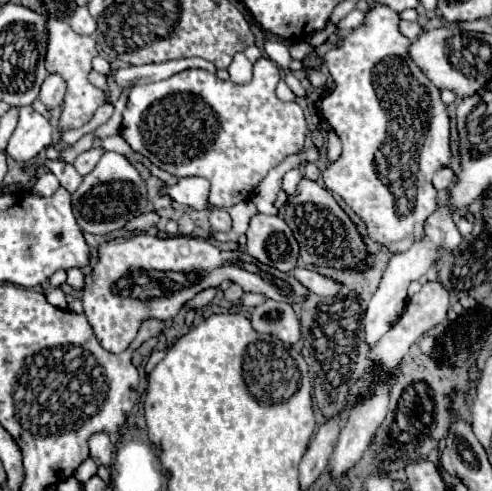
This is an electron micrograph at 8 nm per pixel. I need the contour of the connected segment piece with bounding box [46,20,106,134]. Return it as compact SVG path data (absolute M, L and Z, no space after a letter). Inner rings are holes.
M48 20L46 22L48 28L48 40L46 40L46 72L48 74L60 74L68 88L66 88L66 98L62 104L62 112L60 118L56 120L56 130L62 134L66 130L74 130L80 128L84 124L90 122L90 118L94 116L94 112L106 104L104 92L96 86L90 84L88 74L92 72L92 60L100 54L98 52L98 42L94 36L84 36L84 34L76 34L68 22L62 20Z

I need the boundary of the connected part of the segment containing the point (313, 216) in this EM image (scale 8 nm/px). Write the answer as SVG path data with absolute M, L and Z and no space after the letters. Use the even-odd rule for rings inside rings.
M302 178L294 196L288 196L286 206L280 210L280 216L292 228L294 238L300 244L300 258L304 264L312 266L330 266L336 270L360 270L364 272L366 266L366 244L356 224L348 218L348 214L340 208L334 196L324 190L318 182Z

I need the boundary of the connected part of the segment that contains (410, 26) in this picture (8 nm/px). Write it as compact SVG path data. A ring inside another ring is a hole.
M400 20L400 32L410 38L410 40L416 40L420 34L422 34L422 26L418 22L406 22L406 20Z

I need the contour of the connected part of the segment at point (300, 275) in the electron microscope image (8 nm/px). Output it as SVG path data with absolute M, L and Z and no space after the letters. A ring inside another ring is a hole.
M294 268L290 272L300 284L304 284L310 292L314 294L320 294L320 296L336 296L338 294L338 288L340 284L336 284L334 280L314 272L314 270L308 270L308 268Z

